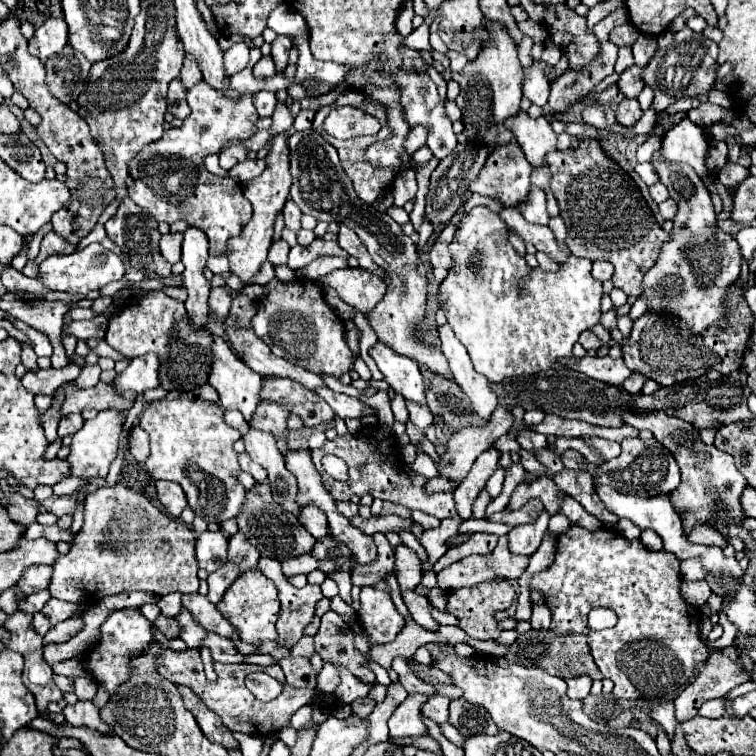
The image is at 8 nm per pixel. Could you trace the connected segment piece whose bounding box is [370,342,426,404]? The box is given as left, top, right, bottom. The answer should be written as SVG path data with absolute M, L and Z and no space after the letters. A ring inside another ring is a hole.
M376 342L370 348L370 356L374 358L378 370L384 374L384 380L392 386L392 390L406 400L414 400L418 404L426 404L424 398L424 380L418 368L418 362L396 354L388 344Z

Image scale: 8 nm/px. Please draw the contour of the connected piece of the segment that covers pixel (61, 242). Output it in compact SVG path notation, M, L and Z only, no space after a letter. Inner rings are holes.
M48 232L46 236L44 236L44 240L42 240L42 246L40 246L40 254L38 254L38 258L36 258L36 262L40 264L40 262L44 262L50 254L70 254L70 252L74 252L76 250L76 244L70 244L70 242L66 242L60 234L54 234L54 232Z

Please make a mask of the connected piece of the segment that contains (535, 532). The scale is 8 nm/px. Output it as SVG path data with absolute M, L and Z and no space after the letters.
M540 512L538 520L534 524L526 524L526 526L516 526L508 538L510 538L510 550L514 554L522 554L522 556L532 556L540 542L542 542L542 534L548 528L548 512Z

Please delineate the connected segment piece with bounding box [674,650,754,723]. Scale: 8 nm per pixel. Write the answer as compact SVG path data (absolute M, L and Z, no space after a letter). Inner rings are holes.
M722 650L722 654L718 656L718 652L712 652L710 658L706 660L706 664L700 668L700 672L692 678L692 682L674 700L678 722L686 722L686 720L698 716L698 710L700 710L700 706L704 702L726 696L732 688L736 688L738 684L746 682L752 676L752 670L754 670L754 662L752 662L752 658L748 654L740 654L738 650L736 652L724 652Z

